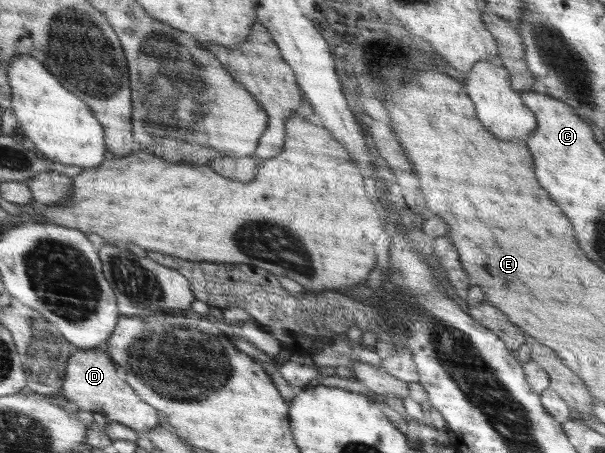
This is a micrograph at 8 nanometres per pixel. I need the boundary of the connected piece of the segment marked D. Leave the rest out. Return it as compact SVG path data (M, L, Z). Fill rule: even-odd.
M78 350L76 354L71 354L59 393L63 402L71 408L92 413L101 412L109 421L124 424L140 432L141 436L159 425L159 411L137 395L137 392L125 381L121 369L102 350Z

